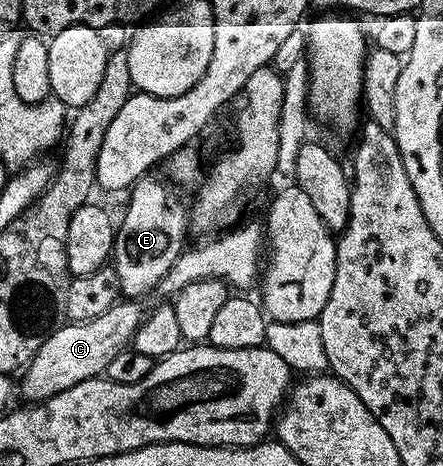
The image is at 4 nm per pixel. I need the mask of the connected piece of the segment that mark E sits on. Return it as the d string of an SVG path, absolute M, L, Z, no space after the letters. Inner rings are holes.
M141 178L130 188L131 200L127 203L123 220L118 220L115 233L113 266L120 292L131 301L142 300L142 295L158 288L165 273L173 269L173 265L183 254L188 242L187 235L189 236L188 204L183 204L182 197L174 191L176 188L166 178L151 178Z

